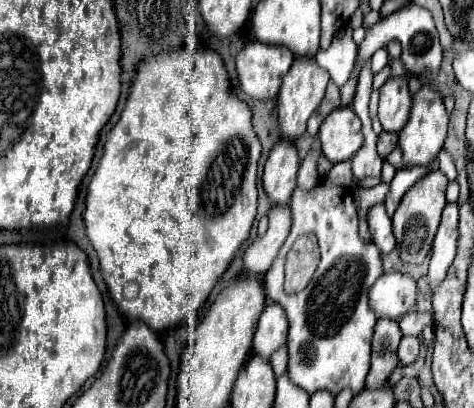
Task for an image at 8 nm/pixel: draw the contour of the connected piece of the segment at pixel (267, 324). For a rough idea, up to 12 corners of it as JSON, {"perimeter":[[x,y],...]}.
{"perimeter":[[269,302],[259,318],[253,352],[265,360],[287,342],[287,316]]}

